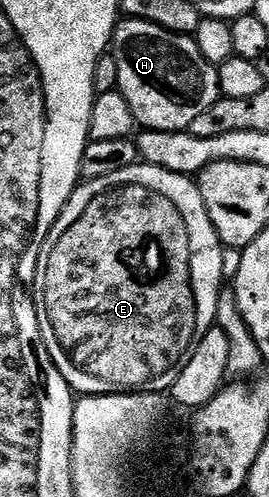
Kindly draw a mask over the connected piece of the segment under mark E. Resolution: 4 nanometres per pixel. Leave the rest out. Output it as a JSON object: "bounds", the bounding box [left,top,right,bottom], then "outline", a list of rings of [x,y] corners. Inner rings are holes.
{"bounds":[34,162,224,396],"outline":[[[139,162],[116,174],[79,183],[72,195],[67,198],[62,213],[56,218],[44,242],[34,275],[34,304],[38,308],[38,321],[44,346],[48,346],[52,362],[64,379],[70,383],[71,389],[82,396],[112,396],[143,392],[162,394],[173,389],[176,378],[180,378],[184,366],[192,362],[192,354],[196,354],[196,346],[200,346],[204,334],[208,334],[208,330],[215,327],[218,318],[218,298],[224,288],[222,252],[224,253],[224,245],[218,238],[214,223],[210,220],[204,198],[198,193],[197,183],[189,175],[170,172],[147,162]]]}

